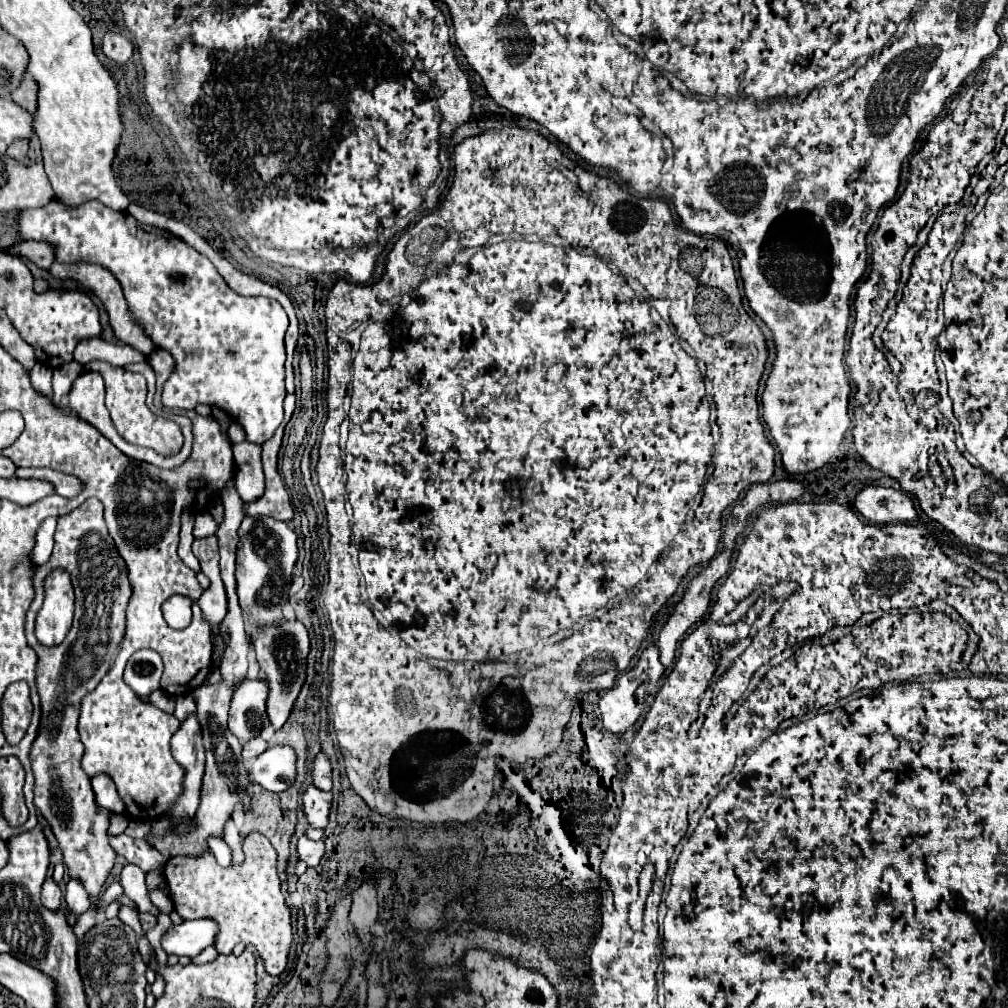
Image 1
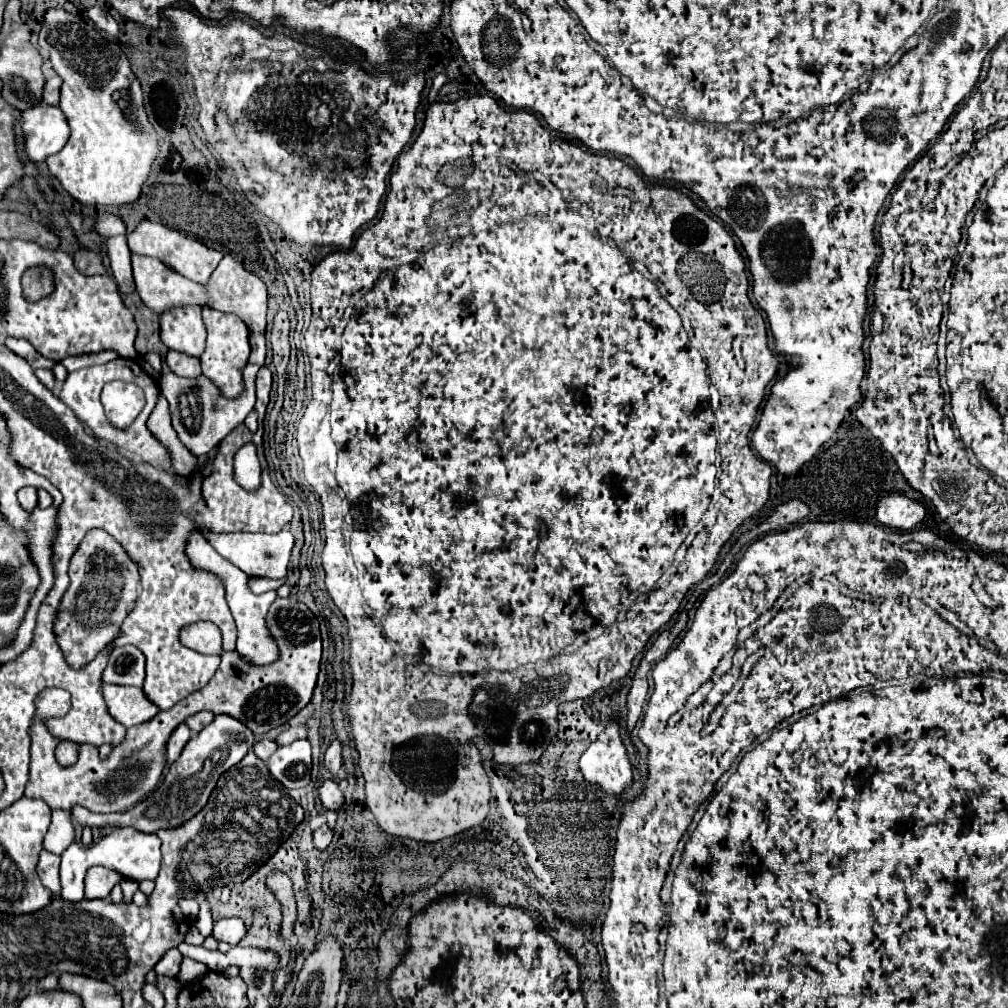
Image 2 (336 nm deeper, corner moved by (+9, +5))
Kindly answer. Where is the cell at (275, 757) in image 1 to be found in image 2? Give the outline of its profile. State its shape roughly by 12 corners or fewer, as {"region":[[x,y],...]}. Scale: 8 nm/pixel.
{"region":[[307,739],[279,747],[267,759],[269,773],[285,787],[311,781]]}

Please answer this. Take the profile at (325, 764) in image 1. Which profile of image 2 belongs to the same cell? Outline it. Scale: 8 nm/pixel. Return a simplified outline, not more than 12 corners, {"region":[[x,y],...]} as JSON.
{"region":[[331,741],[323,765],[333,775],[341,769],[341,743]]}

